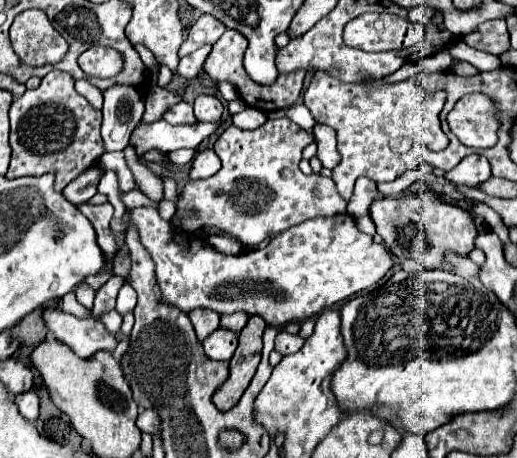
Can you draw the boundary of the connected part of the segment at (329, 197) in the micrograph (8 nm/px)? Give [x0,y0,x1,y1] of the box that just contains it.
[176,117,346,249]

